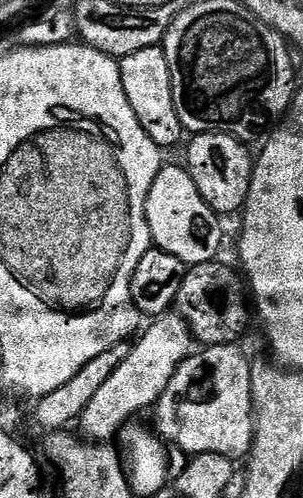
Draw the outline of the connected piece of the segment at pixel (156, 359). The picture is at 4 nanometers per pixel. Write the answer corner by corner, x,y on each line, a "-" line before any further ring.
167,312
155,317
151,322
153,323
148,328
146,326
139,335
140,340
131,345
130,352
124,358
120,367
116,368
112,376
108,378
107,383
96,392
83,410
78,424
79,427
82,426
83,432
81,431
81,433
87,439
97,442
108,442
115,439
119,430
133,419
130,417
148,406
153,407
162,398
162,394
167,390
167,386
178,370
179,364
188,358
193,351
194,337
190,331
190,326
181,313

